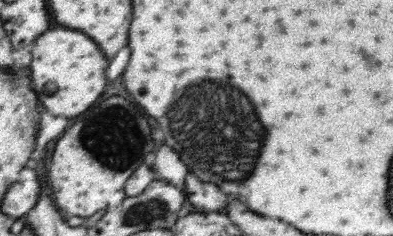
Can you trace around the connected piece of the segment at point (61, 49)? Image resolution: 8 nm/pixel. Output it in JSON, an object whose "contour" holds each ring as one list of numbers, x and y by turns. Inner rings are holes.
{"contour":[[67,27,47,30,36,39,31,54,30,81,49,113,57,117,77,117,103,95,107,87,105,69,109,67,109,61,99,45,82,31]]}

